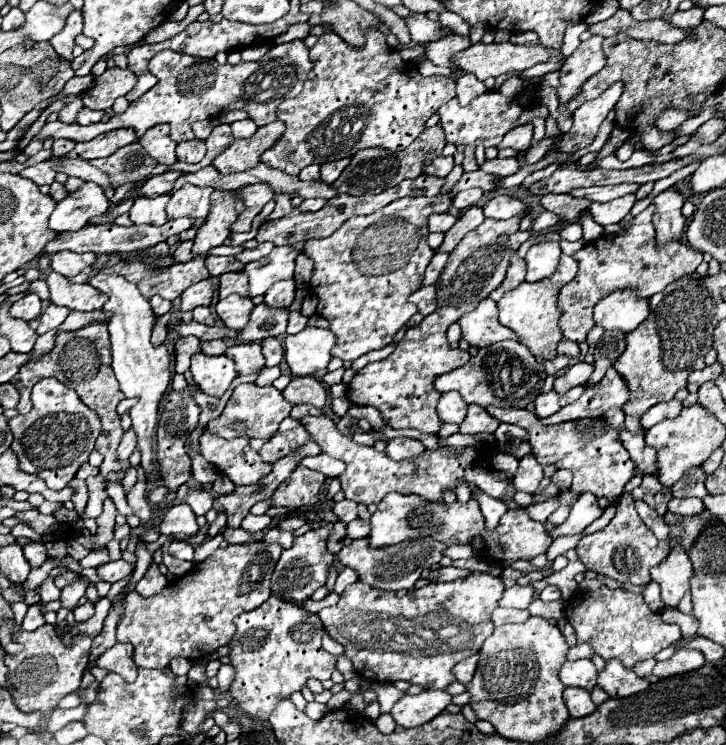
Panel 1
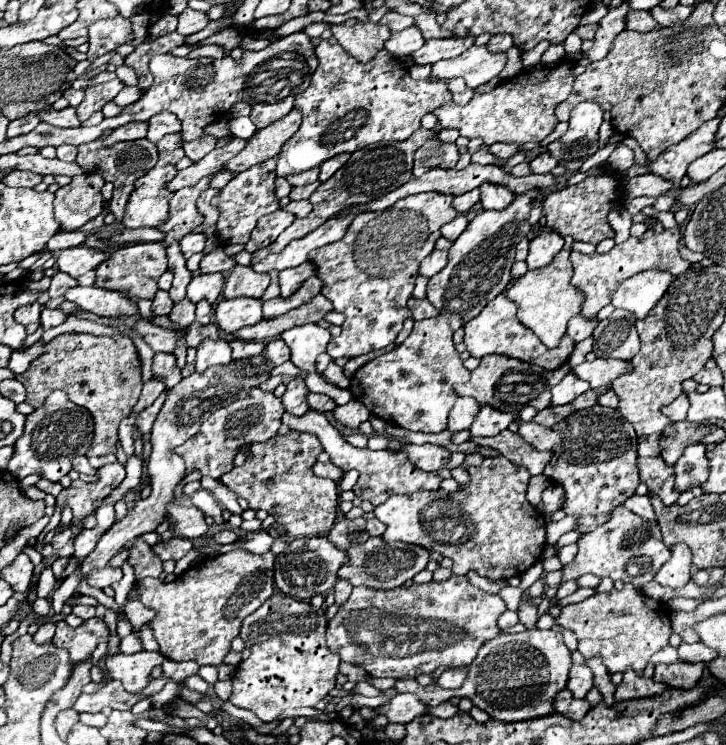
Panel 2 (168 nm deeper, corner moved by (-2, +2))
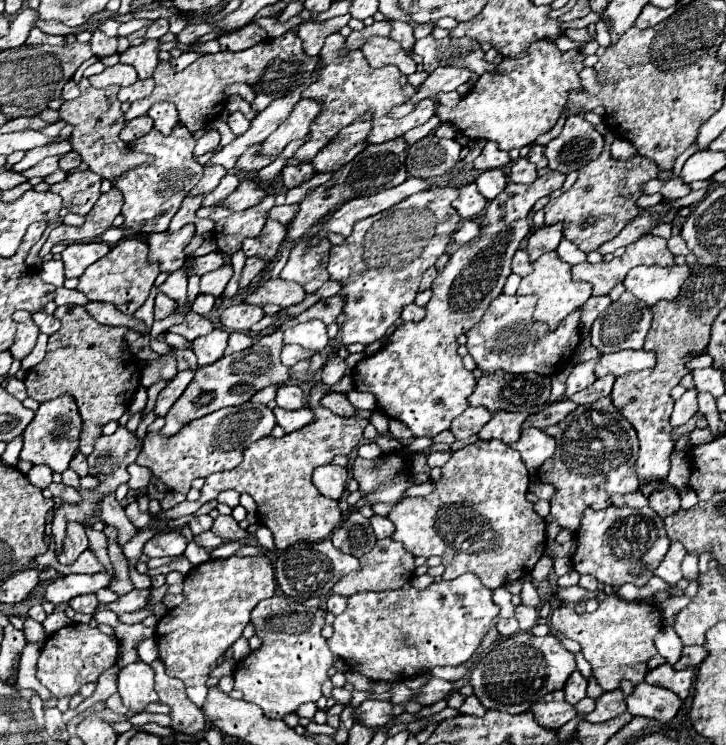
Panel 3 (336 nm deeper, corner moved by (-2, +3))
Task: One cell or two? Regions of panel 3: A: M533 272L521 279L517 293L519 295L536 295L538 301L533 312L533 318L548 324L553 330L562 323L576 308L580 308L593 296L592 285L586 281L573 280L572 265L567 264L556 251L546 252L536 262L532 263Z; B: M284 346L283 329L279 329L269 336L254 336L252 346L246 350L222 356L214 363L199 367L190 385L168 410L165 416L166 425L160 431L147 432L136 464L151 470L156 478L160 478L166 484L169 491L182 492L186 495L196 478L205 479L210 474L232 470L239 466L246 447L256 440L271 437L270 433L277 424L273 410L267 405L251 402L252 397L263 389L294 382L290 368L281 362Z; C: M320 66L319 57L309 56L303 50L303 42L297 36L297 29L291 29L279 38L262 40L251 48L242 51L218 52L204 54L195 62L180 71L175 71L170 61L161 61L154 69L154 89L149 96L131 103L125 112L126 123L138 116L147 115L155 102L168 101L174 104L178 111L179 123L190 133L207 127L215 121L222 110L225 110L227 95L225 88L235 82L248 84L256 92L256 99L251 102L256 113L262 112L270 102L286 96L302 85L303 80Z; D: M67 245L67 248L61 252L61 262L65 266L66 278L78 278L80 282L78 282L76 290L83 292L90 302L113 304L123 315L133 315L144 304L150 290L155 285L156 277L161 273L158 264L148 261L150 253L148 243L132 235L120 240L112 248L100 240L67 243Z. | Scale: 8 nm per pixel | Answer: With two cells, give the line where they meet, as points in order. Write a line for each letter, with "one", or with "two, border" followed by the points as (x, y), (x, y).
A: one
B: two, border (250, 401), (239, 405), (226, 406), (196, 417), (171, 435), (164, 435), (159, 431)
C: one
D: two, border (111, 248), (94, 261), (77, 277)

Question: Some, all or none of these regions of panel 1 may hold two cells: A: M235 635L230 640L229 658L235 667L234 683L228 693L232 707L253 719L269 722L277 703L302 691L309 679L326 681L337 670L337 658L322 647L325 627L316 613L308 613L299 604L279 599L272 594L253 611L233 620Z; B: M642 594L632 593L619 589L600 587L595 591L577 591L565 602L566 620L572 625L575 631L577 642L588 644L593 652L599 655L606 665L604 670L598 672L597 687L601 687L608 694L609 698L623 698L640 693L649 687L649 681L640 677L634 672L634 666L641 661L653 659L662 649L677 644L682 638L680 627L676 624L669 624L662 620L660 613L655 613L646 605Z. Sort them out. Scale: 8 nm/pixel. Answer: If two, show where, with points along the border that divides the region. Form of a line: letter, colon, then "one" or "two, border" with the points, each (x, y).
A: one
B: two, border (606, 662), (609, 659), (617, 658), (632, 670)

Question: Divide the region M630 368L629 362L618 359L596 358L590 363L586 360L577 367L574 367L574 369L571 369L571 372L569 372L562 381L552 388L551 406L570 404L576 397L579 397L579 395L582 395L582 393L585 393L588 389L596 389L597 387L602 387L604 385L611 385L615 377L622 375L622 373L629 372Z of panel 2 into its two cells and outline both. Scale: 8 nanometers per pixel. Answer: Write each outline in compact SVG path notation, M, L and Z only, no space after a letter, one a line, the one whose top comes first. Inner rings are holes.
M596 358L590 363L586 360L580 363L571 373L581 381L587 382L590 388L596 389L611 385L615 377L630 371L629 362L612 358Z
M571 372L557 383L551 390L551 406L562 406L570 404L576 397L582 395L590 388L587 382L581 381Z

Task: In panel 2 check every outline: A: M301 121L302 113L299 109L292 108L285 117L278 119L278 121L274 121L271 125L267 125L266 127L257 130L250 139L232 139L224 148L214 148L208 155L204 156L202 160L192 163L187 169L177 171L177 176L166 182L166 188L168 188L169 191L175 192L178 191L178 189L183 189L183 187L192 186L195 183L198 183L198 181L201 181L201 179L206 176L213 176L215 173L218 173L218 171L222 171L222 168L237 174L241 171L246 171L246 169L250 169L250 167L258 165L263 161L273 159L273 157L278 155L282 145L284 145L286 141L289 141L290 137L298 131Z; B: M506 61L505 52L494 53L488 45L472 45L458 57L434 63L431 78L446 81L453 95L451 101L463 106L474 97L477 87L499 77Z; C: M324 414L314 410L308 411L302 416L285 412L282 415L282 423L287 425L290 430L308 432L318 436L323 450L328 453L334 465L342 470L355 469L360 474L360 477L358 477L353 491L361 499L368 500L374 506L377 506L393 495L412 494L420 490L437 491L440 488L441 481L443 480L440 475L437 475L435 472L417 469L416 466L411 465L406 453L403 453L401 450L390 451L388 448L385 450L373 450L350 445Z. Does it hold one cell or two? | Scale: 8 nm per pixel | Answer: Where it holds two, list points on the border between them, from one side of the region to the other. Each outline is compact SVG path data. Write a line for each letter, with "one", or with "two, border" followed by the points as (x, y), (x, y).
A: two, border (246, 140), (243, 147), (223, 165), (224, 167)
B: two, border (446, 81), (459, 76), (467, 85), (474, 89)
C: one

